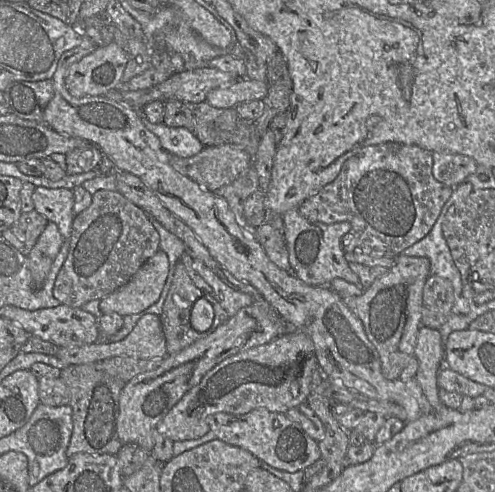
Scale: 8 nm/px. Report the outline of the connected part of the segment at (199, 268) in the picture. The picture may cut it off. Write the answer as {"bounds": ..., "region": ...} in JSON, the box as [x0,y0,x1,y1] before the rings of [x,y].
{"bounds":[193,260,254,317],"region":[[[193,260],[193,269],[210,285],[212,295],[226,310],[229,317],[233,317],[240,309],[254,303],[251,295],[229,287],[200,260]]]}

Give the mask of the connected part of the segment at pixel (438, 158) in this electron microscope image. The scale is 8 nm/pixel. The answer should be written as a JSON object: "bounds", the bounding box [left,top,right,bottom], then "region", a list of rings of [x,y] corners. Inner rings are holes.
{"bounds":[432,152,478,187],"region":[[[432,152],[434,177],[451,187],[462,183],[477,170],[478,163],[460,153]]]}

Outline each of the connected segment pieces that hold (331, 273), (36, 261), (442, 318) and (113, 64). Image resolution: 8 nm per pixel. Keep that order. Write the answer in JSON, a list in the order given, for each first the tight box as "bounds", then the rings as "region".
[{"bounds":[282,208,360,287],"region":[[[298,208],[288,210],[282,216],[284,238],[292,268],[289,273],[314,287],[330,287],[331,281],[335,278],[342,278],[354,285],[360,283],[358,275],[351,270],[342,248],[342,238],[351,229],[349,222],[324,224],[310,221],[298,212]]]},{"bounds":[28,221,64,291],"region":[[[48,221],[28,257],[31,272],[31,288],[38,291],[42,288],[60,248],[64,242],[56,223]]]},{"bounds":[422,275,455,331],"region":[[[431,275],[423,288],[422,326],[439,331],[450,317],[455,300],[452,283],[441,276]]]},{"bounds":[66,43,127,97],"region":[[[117,43],[99,46],[68,69],[66,90],[73,97],[105,95],[119,88],[127,62],[126,51]]]}]

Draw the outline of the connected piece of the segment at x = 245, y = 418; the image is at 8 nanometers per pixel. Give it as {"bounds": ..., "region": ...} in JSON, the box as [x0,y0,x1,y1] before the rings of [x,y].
{"bounds":[207,408,321,473],"region":[[[256,408],[242,415],[218,412],[207,417],[210,431],[229,445],[250,452],[261,462],[289,473],[303,471],[321,458],[318,442],[284,413]]]}

